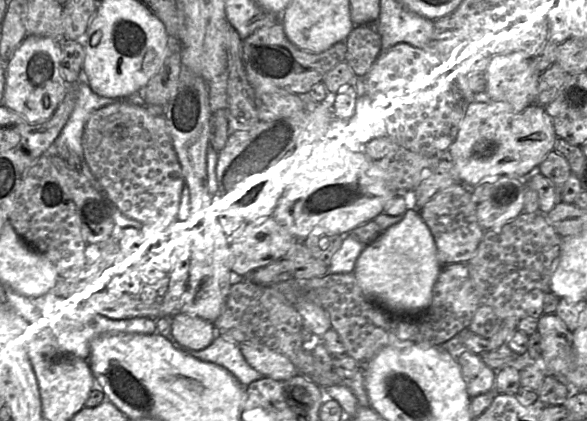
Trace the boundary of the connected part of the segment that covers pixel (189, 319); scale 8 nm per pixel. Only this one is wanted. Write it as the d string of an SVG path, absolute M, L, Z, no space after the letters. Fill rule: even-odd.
M187 312L167 317L171 338L178 344L198 350L208 346L215 337L214 323Z

